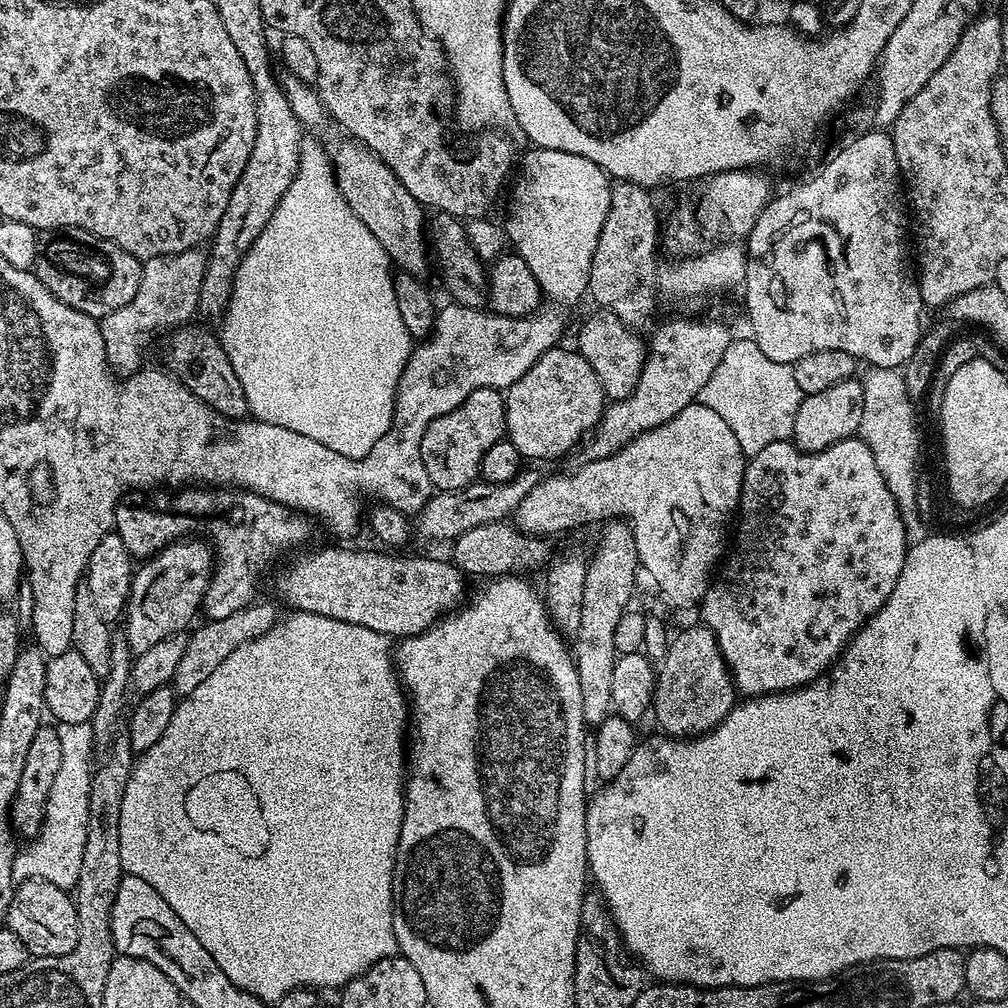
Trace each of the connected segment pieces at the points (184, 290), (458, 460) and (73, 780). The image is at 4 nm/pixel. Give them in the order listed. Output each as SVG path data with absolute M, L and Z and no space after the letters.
M191 248L173 256L155 256L143 261L142 265L141 278L134 298L98 320L102 334L102 346L108 359L109 369L116 374L131 374L141 371L142 365L145 363L145 361L143 362L144 355L147 354L152 339L159 332L166 331L165 333L167 333L169 330L175 329L181 322L191 321L188 319L191 318L192 314L195 315L196 309L199 307L200 287L204 271L208 265L208 258L203 251Z
M479 388L468 395L462 406L434 418L430 426L426 426L420 447L422 466L426 466L426 474L436 492L459 492L479 477L486 450L506 436L504 397L501 389Z
M66 722L55 725L58 742L62 742L62 767L54 777L54 786L50 786L50 794L46 798L44 820L40 831L34 839L19 849L16 860L12 863L13 873L20 878L36 878L41 875L40 856L72 856L79 858L82 850L86 850L86 826L88 825L88 803L92 789L92 773L94 771L94 752L92 747L98 744L92 732L91 723Z

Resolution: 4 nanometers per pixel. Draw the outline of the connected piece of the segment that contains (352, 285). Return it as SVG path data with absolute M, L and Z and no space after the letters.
M305 139L300 146L300 161L294 182L290 182L290 188L286 194L282 194L282 202L278 202L270 222L266 222L262 234L252 243L232 278L232 293L228 298L228 307L222 313L224 325L218 331L220 345L230 358L230 366L234 366L234 374L238 374L238 382L242 382L249 413L267 424L286 426L286 430L294 430L294 434L306 434L306 438L314 438L314 442L322 442L322 446L330 446L330 450L338 454L361 460L390 426L396 387L414 347L412 335L402 322L402 314L398 314L393 275L394 265L386 250L382 250L382 242L374 238L370 230L366 230L366 222L362 222L362 218L350 210L346 198L338 190L329 153L324 153L318 141Z

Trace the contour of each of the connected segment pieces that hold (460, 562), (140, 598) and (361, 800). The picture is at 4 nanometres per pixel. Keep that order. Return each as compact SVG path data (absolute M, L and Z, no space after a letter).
M509 521L486 523L472 527L456 537L451 543L451 563L465 575L488 576L487 578L508 578L526 576L528 572L541 571L553 557L552 542L545 537L530 536L516 529Z
M207 539L174 540L155 556L145 559L135 569L132 588L128 591L128 606L122 617L123 639L134 654L150 650L162 638L184 632L187 624L201 611L208 580L212 577L214 549Z
M296 610L288 615L292 616L286 617L285 620L283 617L266 635L238 646L238 650L234 650L234 654L230 654L230 658L226 658L226 662L222 662L222 666L218 666L218 670L214 670L214 674L210 674L210 678L206 678L206 682L202 682L202 686L195 688L190 695L183 697L177 703L176 710L170 718L170 726L166 726L162 738L158 738L158 742L154 742L154 746L150 746L150 750L139 753L138 759L133 763L132 773L126 782L126 792L122 794L122 810L118 826L118 834L122 842L122 866L125 873L142 878L142 882L150 882L150 886L154 886L154 890L158 890L158 894L162 894L162 898L166 898L170 910L174 910L174 914L178 914L178 918L182 918L182 922L186 922L186 930L190 930L190 934L194 934L194 938L198 938L198 942L202 942L202 946L206 946L206 950L210 950L210 958L214 958L214 962L218 962L222 974L226 974L226 978L230 978L230 982L236 988L246 990L251 996L257 996L268 1006L275 1005L276 1001L281 1000L286 994L290 994L295 988L339 990L354 978L358 978L358 974L370 970L370 966L374 966L374 962L397 955L398 949L392 925L392 871L396 861L396 847L404 813L406 729L410 724L410 704L394 667L394 648L389 637L370 630L366 626L326 618L322 614L313 612Z

